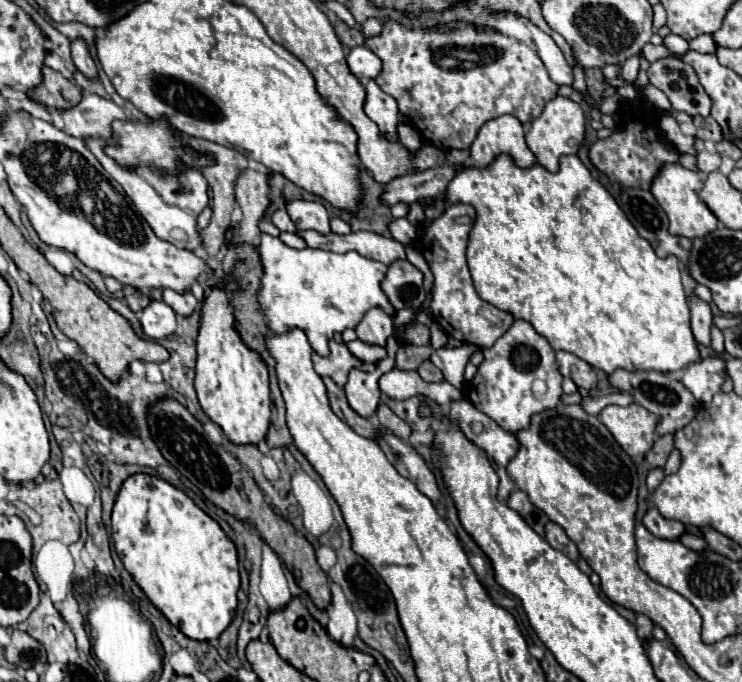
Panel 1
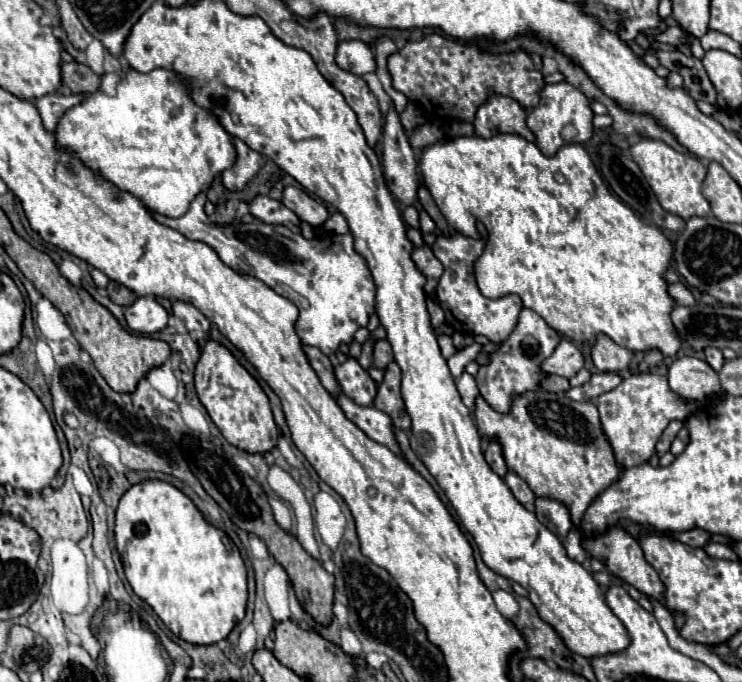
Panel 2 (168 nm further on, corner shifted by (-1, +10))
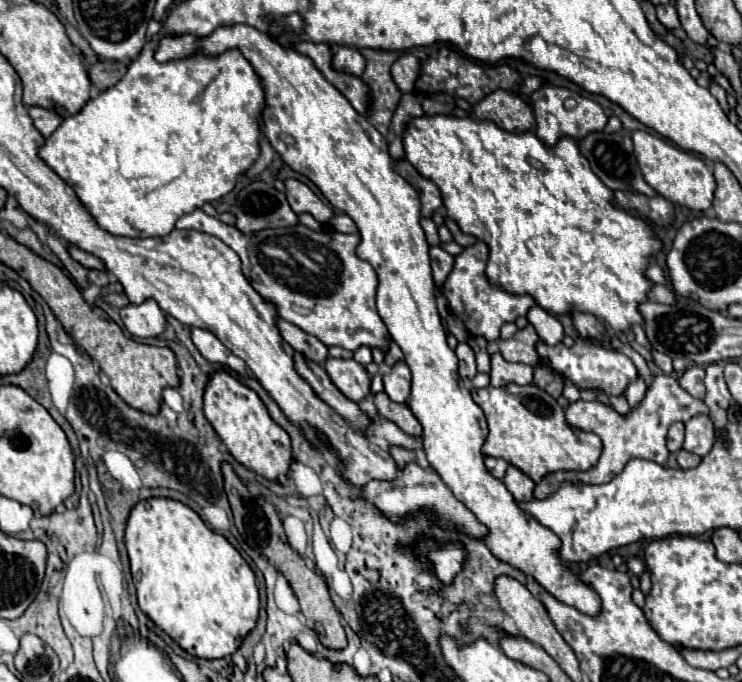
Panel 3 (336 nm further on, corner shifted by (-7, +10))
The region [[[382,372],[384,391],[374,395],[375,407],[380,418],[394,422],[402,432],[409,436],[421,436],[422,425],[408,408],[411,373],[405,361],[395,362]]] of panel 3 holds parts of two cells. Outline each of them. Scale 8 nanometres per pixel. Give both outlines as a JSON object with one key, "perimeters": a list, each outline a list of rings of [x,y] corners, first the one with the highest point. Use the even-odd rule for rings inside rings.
{"perimeters":[[[[405,361],[395,362],[387,368],[388,374],[382,372],[383,386],[386,395],[398,403],[407,403],[410,396],[411,373]]],[[[385,391],[373,396],[375,407],[380,414],[380,418],[394,422],[402,432],[409,436],[421,436],[422,425],[415,418],[408,408],[407,403],[398,403],[391,400]]]]}

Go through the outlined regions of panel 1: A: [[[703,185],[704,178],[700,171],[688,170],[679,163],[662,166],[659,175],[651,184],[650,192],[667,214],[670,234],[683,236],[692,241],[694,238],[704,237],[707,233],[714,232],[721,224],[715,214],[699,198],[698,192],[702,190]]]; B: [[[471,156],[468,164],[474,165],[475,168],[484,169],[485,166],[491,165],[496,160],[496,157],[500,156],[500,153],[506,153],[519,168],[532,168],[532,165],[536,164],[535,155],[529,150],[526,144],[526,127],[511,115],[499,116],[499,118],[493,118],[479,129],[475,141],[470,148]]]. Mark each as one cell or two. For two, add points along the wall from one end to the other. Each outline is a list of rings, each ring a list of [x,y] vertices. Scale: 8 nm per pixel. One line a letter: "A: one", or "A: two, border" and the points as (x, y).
A: one
B: one

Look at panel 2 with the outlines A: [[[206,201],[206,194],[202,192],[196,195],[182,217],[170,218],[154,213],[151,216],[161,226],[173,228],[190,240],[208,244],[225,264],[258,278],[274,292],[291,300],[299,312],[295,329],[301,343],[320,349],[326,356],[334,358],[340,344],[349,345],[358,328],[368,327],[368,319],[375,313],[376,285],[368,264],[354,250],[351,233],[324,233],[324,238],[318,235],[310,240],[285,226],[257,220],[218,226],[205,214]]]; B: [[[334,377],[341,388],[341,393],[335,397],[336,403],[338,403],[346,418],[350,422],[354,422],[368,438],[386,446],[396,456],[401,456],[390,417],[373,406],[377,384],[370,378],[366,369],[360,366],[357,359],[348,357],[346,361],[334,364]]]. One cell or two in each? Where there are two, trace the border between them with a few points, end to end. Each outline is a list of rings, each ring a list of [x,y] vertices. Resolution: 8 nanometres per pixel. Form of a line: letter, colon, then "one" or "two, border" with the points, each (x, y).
A: one
B: two, border (341, 393), (344, 393), (360, 405), (372, 405)

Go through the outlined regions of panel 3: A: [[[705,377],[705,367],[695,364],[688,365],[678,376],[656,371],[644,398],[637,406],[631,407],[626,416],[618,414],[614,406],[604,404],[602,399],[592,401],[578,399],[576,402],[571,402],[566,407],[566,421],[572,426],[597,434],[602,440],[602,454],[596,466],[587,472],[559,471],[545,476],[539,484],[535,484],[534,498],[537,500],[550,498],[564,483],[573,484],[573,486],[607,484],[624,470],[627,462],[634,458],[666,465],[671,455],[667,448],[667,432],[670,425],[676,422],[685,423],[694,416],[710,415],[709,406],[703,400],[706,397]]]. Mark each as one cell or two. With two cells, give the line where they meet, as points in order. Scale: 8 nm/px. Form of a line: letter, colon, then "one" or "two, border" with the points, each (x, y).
A: two, border (678, 376), (679, 385), (683, 389), (694, 397), (702, 399)

